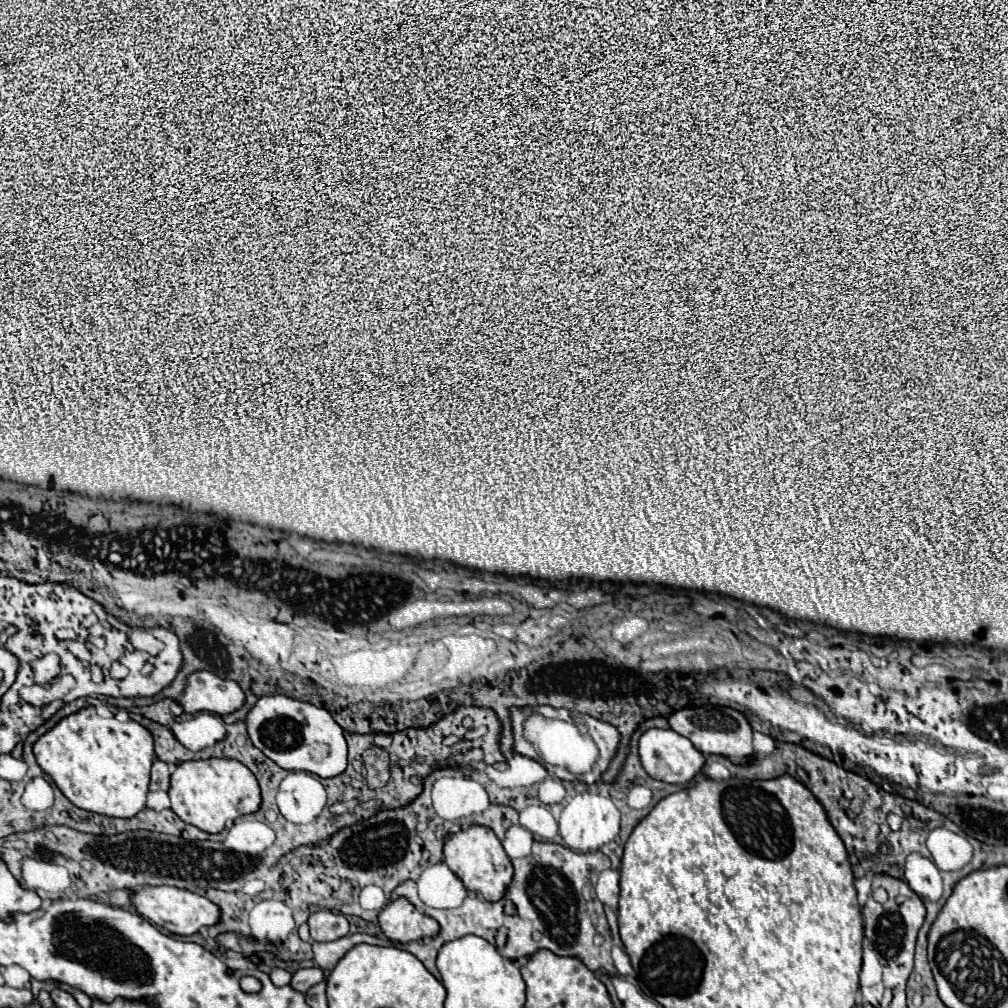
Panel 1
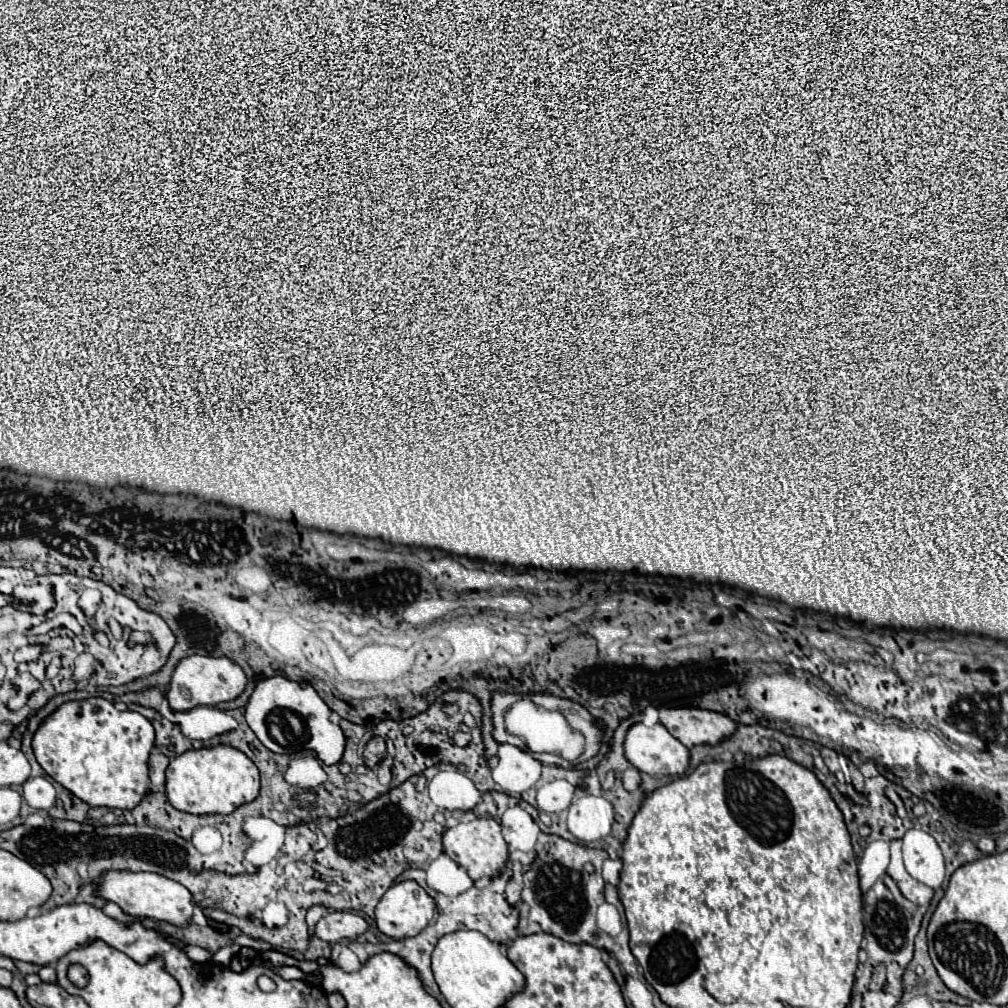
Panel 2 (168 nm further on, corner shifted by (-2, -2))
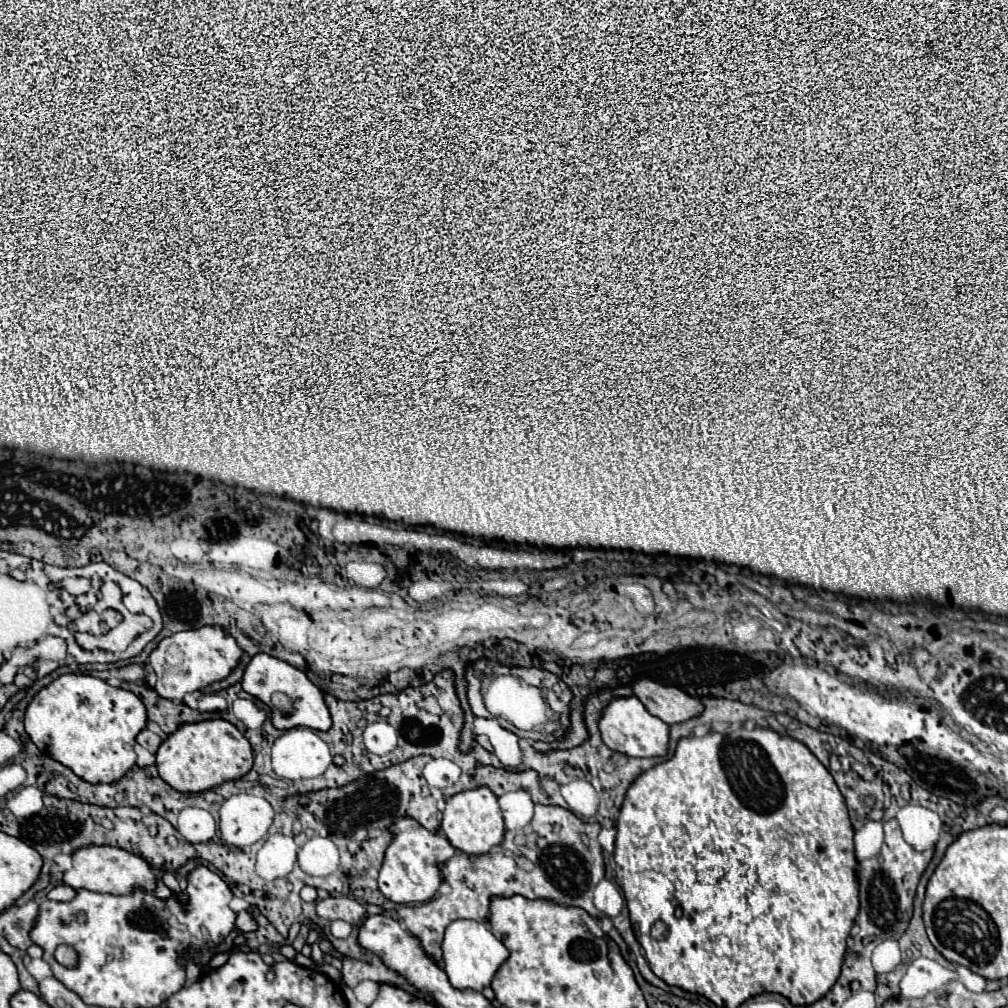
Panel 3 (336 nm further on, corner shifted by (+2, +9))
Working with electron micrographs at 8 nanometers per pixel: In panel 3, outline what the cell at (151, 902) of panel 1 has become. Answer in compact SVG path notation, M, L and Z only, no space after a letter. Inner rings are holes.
M82 847L72 855L72 869L64 871L64 885L72 889L88 889L96 893L110 893L110 895L126 895L136 887L154 891L156 887L156 871L138 855L132 855L118 847Z

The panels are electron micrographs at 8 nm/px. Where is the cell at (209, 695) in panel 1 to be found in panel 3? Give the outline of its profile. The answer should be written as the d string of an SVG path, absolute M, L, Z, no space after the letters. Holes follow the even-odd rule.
M200 627L190 631L178 631L170 637L164 637L156 649L150 653L148 663L154 669L158 681L154 691L170 701L182 701L186 693L198 691L214 681L222 681L238 665L242 649L236 639L224 627Z

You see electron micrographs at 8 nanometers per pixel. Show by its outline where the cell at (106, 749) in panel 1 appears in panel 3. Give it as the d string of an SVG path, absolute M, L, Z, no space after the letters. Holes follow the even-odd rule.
M74 673L60 675L50 685L42 687L26 707L24 717L26 733L36 743L36 747L48 757L70 767L78 777L82 777L88 783L118 781L122 775L126 775L126 771L130 771L136 765L136 753L132 747L136 743L136 735L146 727L146 721L146 707L132 691L112 687L106 681L92 675Z

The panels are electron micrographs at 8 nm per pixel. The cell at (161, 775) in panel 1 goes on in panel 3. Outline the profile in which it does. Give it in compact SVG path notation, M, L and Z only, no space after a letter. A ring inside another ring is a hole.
M142 729L142 731L138 733L136 741L138 741L142 747L146 747L148 751L152 751L152 753L156 753L156 749L158 749L160 743L162 743L162 739L160 739L156 733L148 731L148 729Z

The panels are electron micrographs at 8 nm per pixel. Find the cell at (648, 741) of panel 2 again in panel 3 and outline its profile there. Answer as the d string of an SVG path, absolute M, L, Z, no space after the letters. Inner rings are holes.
M616 697L616 699L612 699L602 709L598 729L600 729L604 745L610 747L612 751L620 751L620 753L630 755L630 757L666 755L668 725L662 719L650 715L636 697Z

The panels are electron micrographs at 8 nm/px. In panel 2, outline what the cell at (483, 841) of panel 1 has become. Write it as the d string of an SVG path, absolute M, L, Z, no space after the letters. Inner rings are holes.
M476 818L472 822L460 822L454 828L448 828L444 832L444 852L458 862L472 880L480 880L484 876L498 878L504 872L504 866L508 862L508 846L502 838L500 826L494 818Z

